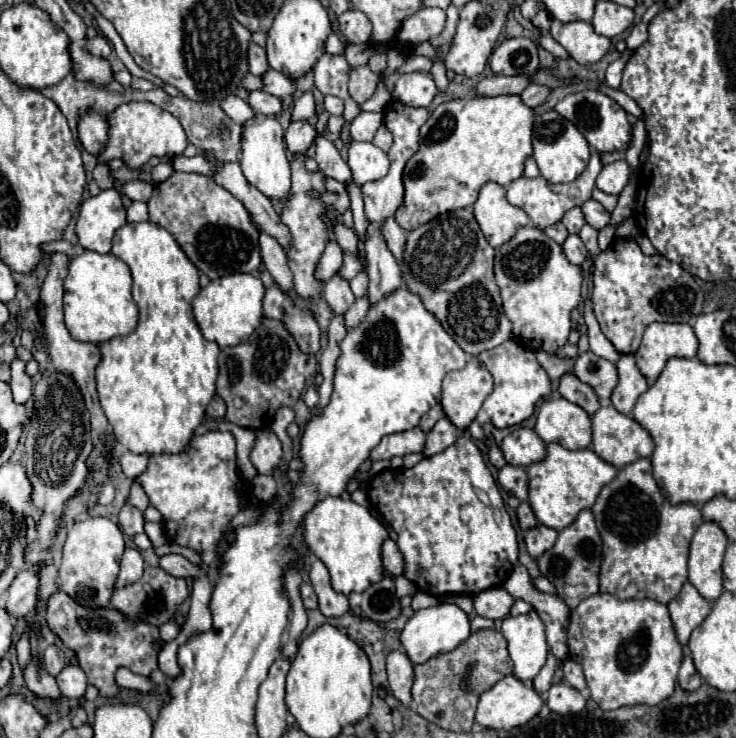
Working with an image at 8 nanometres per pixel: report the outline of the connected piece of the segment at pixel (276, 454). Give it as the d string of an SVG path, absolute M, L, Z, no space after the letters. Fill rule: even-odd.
M256 430L256 444L252 448L250 460L258 474L272 474L282 458L282 444L274 432Z

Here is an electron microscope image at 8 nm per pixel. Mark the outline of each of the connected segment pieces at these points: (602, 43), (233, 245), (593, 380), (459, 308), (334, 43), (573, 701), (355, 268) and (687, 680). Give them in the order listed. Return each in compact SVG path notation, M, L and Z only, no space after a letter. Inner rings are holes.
M552 20L550 28L552 38L562 44L568 54L584 66L596 64L604 58L604 54L610 50L610 38L600 36L594 32L590 22L558 22Z
M172 172L172 176L160 184L154 186L152 198L148 200L148 210L150 210L150 222L156 226L166 228L174 240L180 244L188 260L210 280L216 280L220 276L236 274L236 272L252 272L260 266L262 256L260 256L260 232L252 224L248 210L244 204L234 198L228 190L220 188L218 184L210 182L206 176L200 174L182 174L182 172Z
M584 352L576 358L574 374L582 382L590 384L596 390L602 404L606 404L610 400L610 392L618 384L616 366L612 362L600 358L600 356L596 356L594 352Z
M462 208L458 212L448 212L408 234L406 250L402 258L402 280L406 288L420 296L424 308L436 316L436 320L442 324L442 328L466 350L468 354L476 356L482 350L490 350L508 338L512 338L512 326L510 320L502 312L502 300L498 286L494 282L492 272L492 260L494 260L494 248L486 242L484 234L480 232L472 208Z
M330 34L328 36L328 40L326 40L326 52L328 54L342 54L344 52L344 42L340 40L340 36L338 34Z
M552 684L548 690L546 706L556 714L572 714L580 712L586 706L586 698L582 696L582 692L574 690L572 686Z
M344 254L344 264L342 264L342 268L338 270L338 274L340 274L340 278L344 278L346 282L350 282L350 280L362 270L362 266L364 266L364 262L362 262L360 258L350 258L350 254Z
M684 656L684 660L682 660L682 668L680 668L680 674L678 674L678 684L682 686L682 690L698 690L698 686L702 684L700 674L696 672L690 656Z

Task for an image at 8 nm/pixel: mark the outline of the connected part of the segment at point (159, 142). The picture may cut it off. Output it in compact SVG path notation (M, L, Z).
M150 102L122 104L118 110L110 114L108 124L110 124L110 144L102 154L104 162L110 162L112 158L122 158L130 168L140 168L152 156L170 158L174 154L182 154L188 146L186 132L180 120Z

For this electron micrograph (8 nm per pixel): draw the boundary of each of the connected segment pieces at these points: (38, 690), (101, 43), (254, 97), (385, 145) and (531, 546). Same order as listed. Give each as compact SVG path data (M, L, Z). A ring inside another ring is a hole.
M30 660L30 664L24 668L24 680L26 680L30 692L34 692L38 698L52 698L52 700L60 698L60 690L58 690L54 676L50 676L42 668L38 668L34 660Z
M102 34L90 38L88 44L86 44L86 48L90 50L90 54L98 54L98 56L102 56L102 58L108 58L110 52L112 52L112 46L110 46L108 38L102 36Z
M262 90L250 92L248 104L252 106L252 110L256 114L262 114L262 116L276 116L276 114L282 112L282 100L272 96L272 94L266 94Z
M380 126L372 142L374 142L378 148L382 148L384 152L388 152L390 146L392 146L392 134L390 134L390 130L388 130L386 126Z
M546 526L530 528L530 530L526 532L526 536L524 536L524 542L526 542L528 554L530 554L532 558L542 556L550 546L554 546L556 536L558 536L558 532L552 530L552 528L546 528Z

